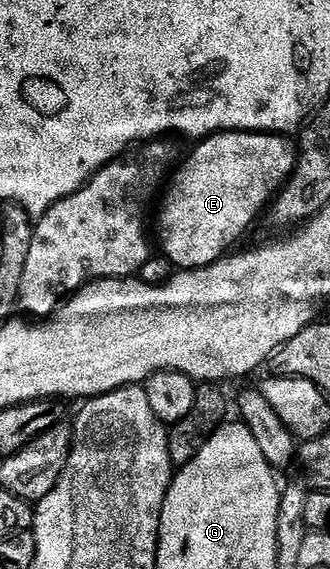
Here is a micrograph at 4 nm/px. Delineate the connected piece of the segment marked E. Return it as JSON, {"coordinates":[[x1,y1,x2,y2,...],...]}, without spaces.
{"coordinates":[[228,130,201,139,195,145,198,147,187,156,186,163,173,171,161,195,163,198,162,207,158,210,158,242,162,245,161,253,164,257,182,272,193,272,227,257,228,252,237,247,234,245,241,240,242,233,257,220,258,213,265,206,267,209,271,205,276,192,289,182,294,173,296,146,290,140,280,134,248,130]]}

